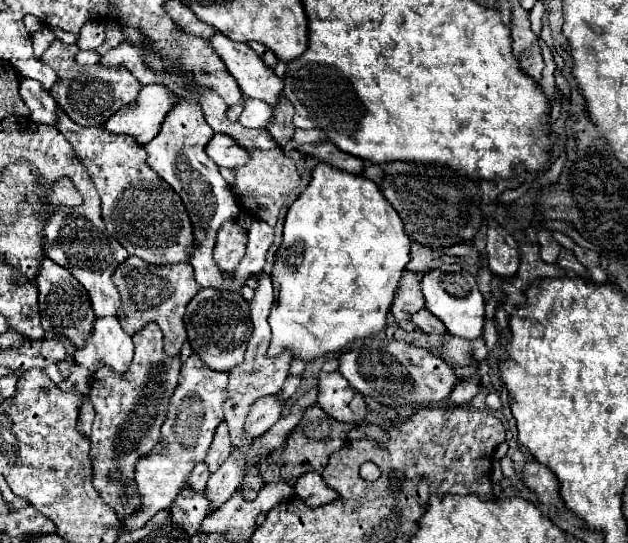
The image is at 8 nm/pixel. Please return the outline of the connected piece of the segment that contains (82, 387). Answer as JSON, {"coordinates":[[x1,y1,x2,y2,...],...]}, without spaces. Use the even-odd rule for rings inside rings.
{"coordinates":[[73,365,69,378,58,386,65,392,75,391,76,393,82,393,82,395,88,395,88,391,90,391,90,371,86,371,80,365]]}

